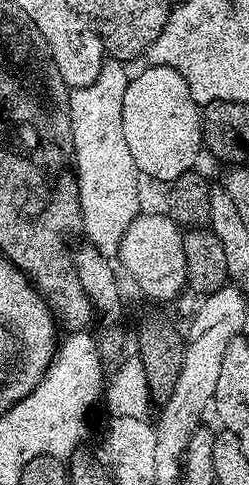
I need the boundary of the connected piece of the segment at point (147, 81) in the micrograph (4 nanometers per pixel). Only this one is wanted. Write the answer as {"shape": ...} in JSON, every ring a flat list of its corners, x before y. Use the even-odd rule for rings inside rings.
{"shape":[[150,65,139,77,130,77,130,85,124,91,122,126,139,174,147,173,156,181,169,183,193,170,198,152,204,149,200,107,192,99,184,75,167,65]]}

